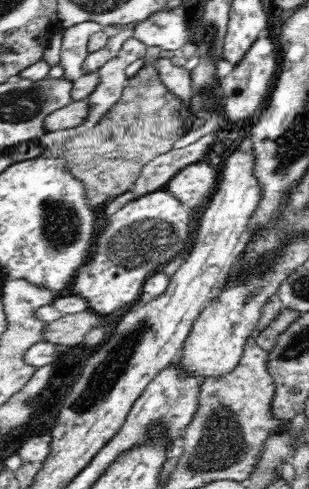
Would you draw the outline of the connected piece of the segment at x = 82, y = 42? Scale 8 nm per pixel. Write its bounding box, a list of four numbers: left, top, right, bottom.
[60,20,102,81]

